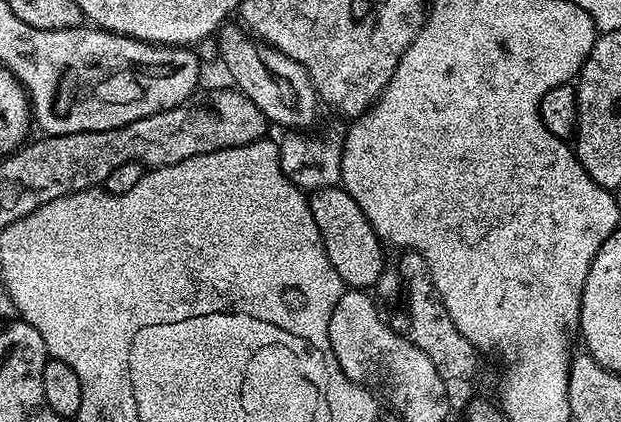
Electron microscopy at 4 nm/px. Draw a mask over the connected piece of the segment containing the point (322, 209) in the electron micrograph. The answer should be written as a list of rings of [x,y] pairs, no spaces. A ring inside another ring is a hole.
[[[343,187],[315,190],[308,197],[308,206],[314,215],[314,223],[318,223],[318,235],[322,235],[322,243],[326,247],[326,259],[330,259],[334,271],[338,271],[345,286],[371,290],[386,271],[386,249],[374,227],[370,227],[370,219],[362,215],[362,207],[358,207],[358,203],[350,199]]]

